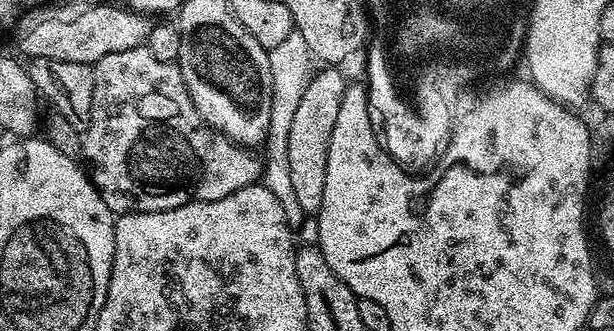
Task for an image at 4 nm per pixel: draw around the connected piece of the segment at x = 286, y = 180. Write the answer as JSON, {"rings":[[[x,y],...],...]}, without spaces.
{"rings":[[[295,29],[291,36],[286,36],[278,46],[268,52],[271,64],[271,120],[263,143],[263,185],[269,189],[271,196],[275,196],[275,200],[279,200],[280,206],[283,207],[283,216],[287,216],[287,225],[297,228],[301,221],[306,221],[307,216],[303,208],[299,208],[299,200],[295,196],[291,163],[287,160],[287,140],[291,136],[291,120],[303,100],[307,84],[315,73],[315,59],[307,48],[307,40],[303,40],[303,36],[299,36]]]}

